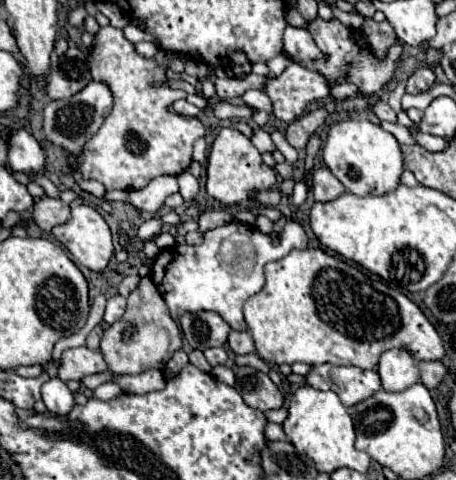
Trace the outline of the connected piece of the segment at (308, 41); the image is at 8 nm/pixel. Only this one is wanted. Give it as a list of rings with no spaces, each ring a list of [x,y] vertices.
[[[290,25],[284,31],[284,53],[304,65],[316,59],[326,59],[326,55],[318,51],[318,45],[314,43],[312,35],[306,29],[296,29]]]

